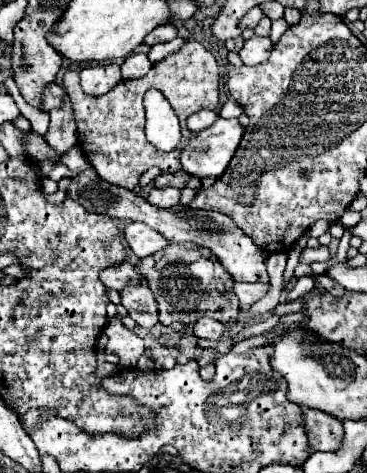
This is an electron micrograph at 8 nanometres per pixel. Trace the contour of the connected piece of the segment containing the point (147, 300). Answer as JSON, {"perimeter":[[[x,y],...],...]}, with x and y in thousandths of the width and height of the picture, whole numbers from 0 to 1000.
{"perimeter":[[[381,600],[381,605],[349,605],[338,609],[332,617],[332,643],[338,651],[349,655],[354,672],[409,698],[425,681],[431,681],[431,647],[425,647],[425,630],[420,630],[420,617],[398,605],[398,600]]]}

